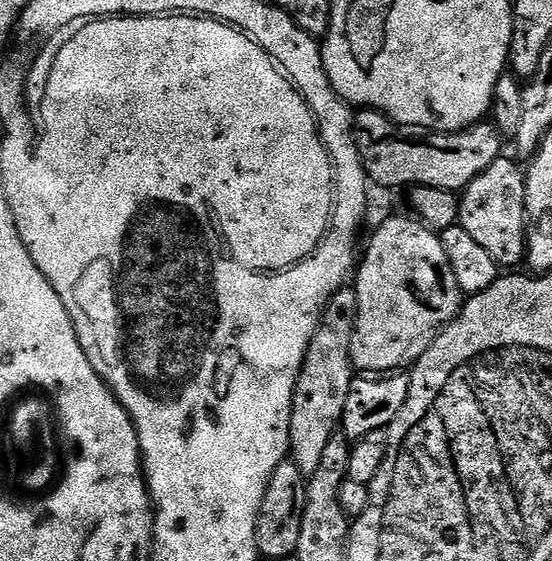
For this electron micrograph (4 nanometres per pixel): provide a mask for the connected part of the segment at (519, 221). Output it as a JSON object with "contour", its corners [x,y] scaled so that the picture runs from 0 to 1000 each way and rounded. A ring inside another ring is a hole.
{"contour":[[[908,280],[877,308],[866,308],[851,330],[832,342],[833,389],[830,403],[844,408],[908,480],[935,480],[951,467],[957,451],[957,383],[949,376],[951,307],[933,282]]]}

